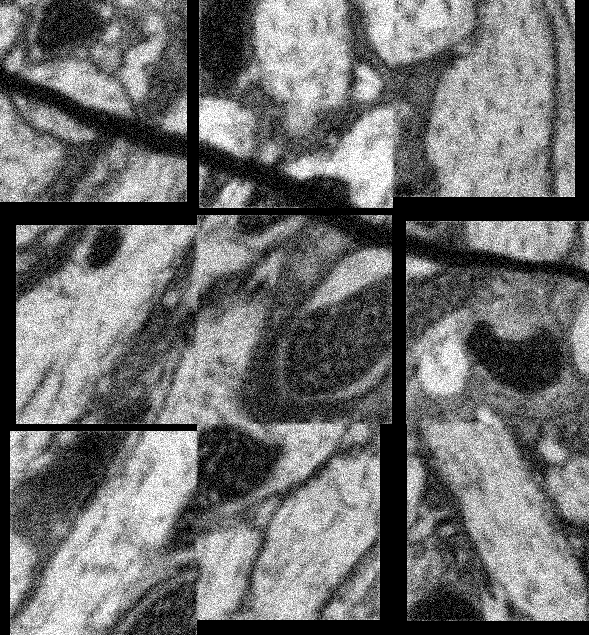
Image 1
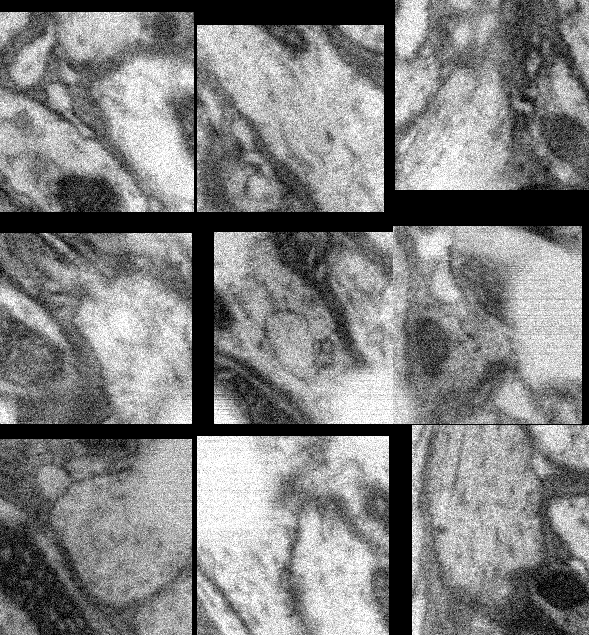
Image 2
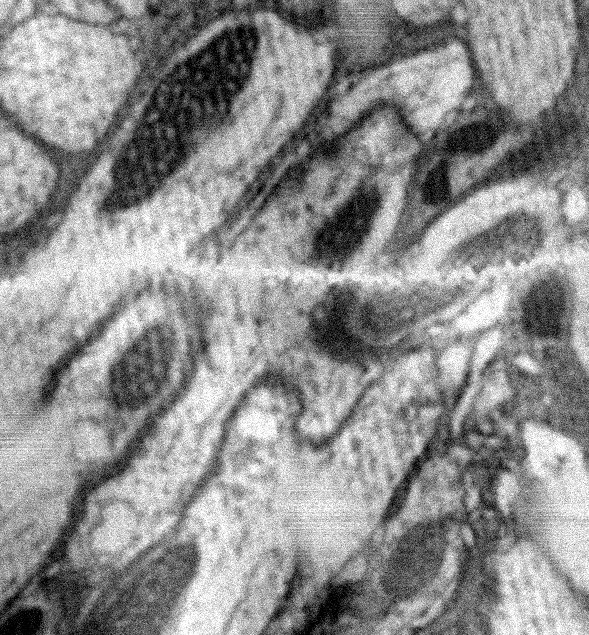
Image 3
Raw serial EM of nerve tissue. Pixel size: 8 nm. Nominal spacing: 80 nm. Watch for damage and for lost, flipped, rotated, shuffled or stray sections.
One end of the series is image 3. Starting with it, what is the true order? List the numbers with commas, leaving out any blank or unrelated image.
3, 2, 1

